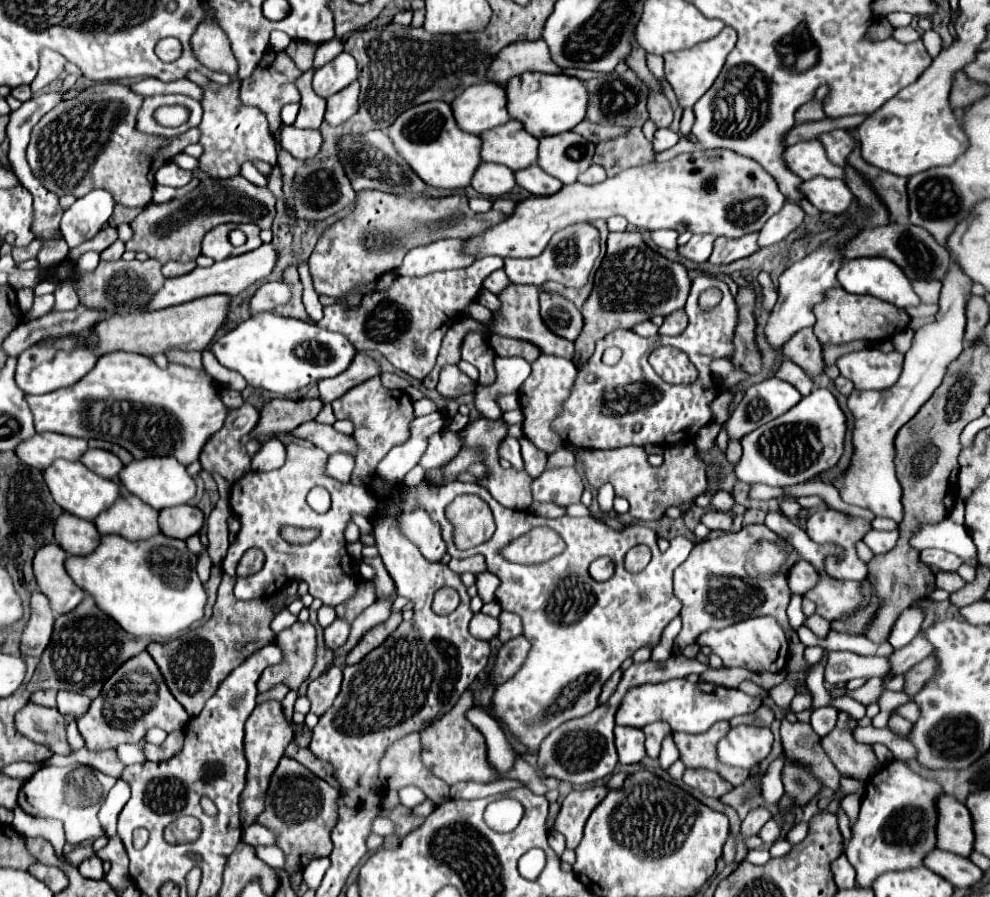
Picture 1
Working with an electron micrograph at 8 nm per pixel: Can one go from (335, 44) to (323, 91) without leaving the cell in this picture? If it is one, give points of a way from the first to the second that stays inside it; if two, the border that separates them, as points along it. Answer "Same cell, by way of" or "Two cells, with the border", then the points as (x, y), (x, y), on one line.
Two cells, with the border (315, 72), (324, 67), (326, 63), (333, 61), (333, 58), (336, 58), (344, 51)

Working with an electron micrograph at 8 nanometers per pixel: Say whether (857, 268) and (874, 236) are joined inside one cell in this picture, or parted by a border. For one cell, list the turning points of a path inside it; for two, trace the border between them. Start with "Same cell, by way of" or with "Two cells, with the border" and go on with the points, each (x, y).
Two cells, with the border (846, 259), (852, 260), (864, 257), (889, 259), (912, 282)

